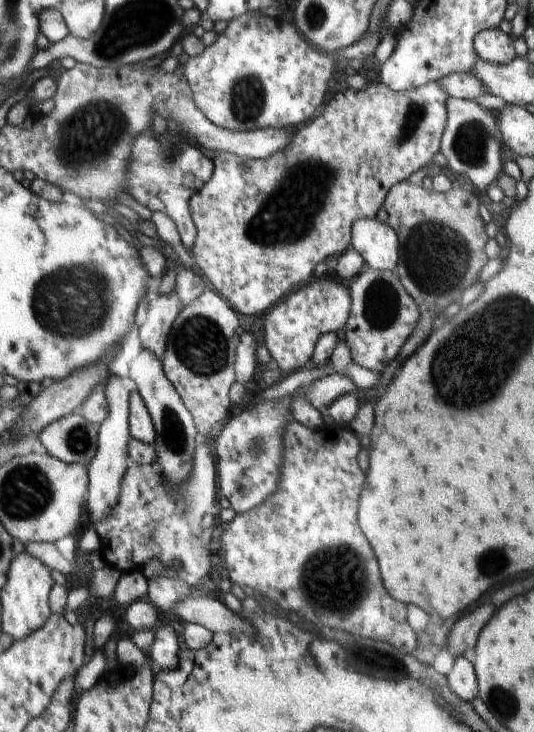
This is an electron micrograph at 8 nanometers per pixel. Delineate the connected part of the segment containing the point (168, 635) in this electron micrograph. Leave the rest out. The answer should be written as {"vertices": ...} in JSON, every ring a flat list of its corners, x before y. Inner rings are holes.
{"vertices":[[165,625,155,630,154,644,150,648,148,661,158,664,161,670,172,670,178,664,178,637,172,626]]}

